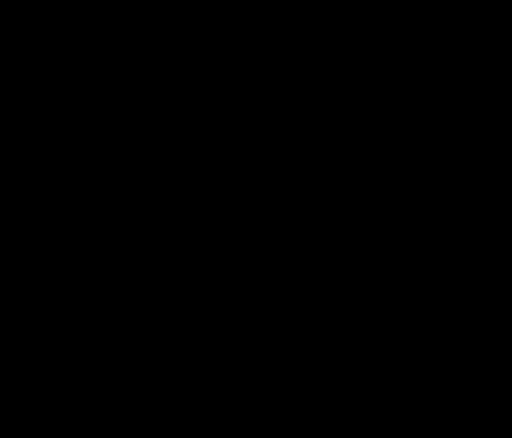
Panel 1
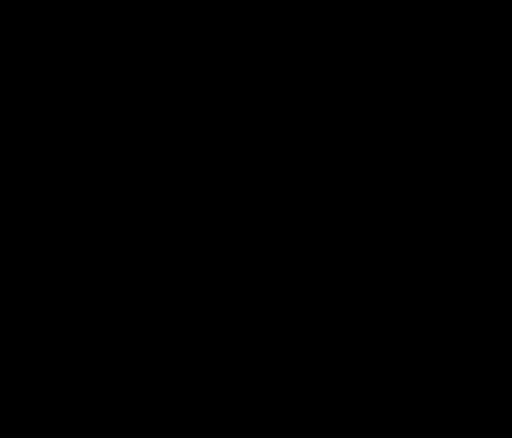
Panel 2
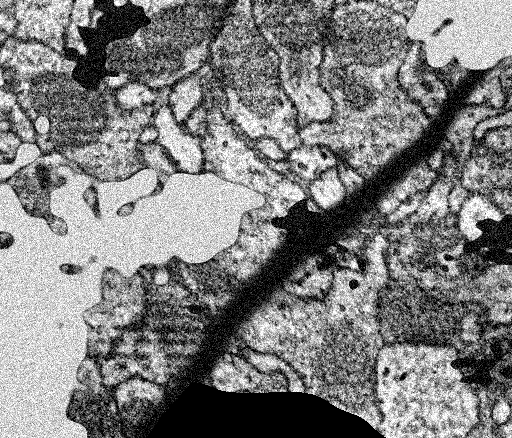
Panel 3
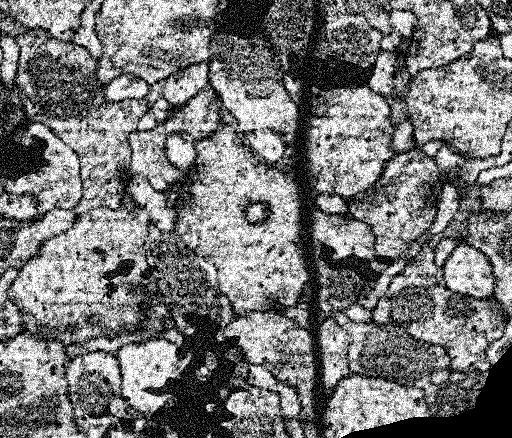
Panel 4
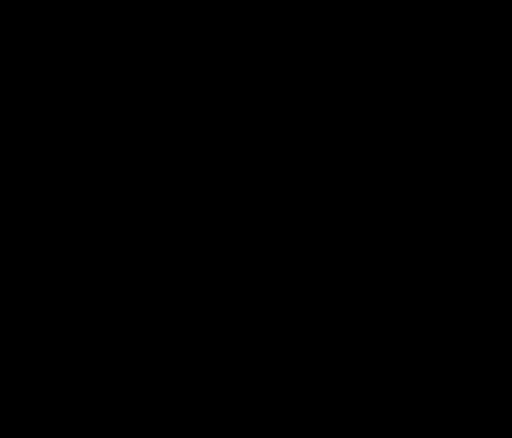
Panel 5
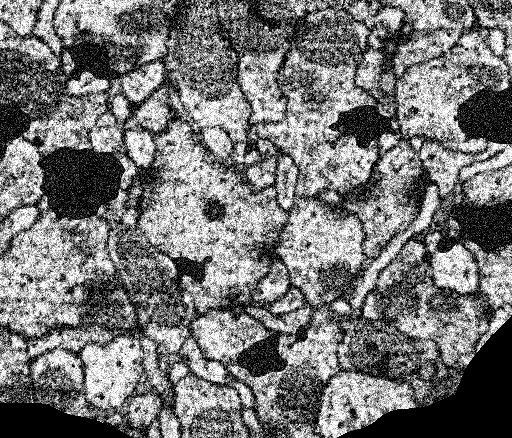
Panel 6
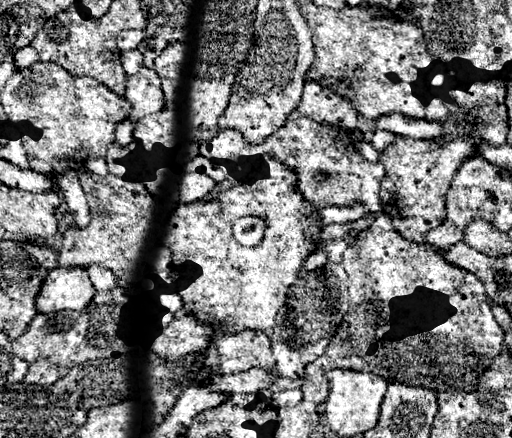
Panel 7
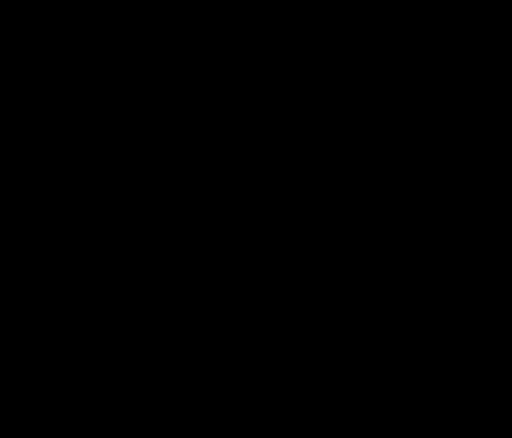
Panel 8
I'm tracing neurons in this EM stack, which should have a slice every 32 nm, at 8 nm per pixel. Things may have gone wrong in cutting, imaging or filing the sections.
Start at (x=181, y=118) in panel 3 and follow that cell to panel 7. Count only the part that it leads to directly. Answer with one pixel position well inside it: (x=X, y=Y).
(x=320, y=104)

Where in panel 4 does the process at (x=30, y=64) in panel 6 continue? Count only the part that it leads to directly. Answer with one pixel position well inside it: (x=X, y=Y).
(x=57, y=81)

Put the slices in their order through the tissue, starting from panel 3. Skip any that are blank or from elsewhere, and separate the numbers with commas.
3, 6, 4, 7

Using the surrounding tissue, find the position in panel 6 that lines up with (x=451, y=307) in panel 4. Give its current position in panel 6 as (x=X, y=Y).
(x=437, y=302)

